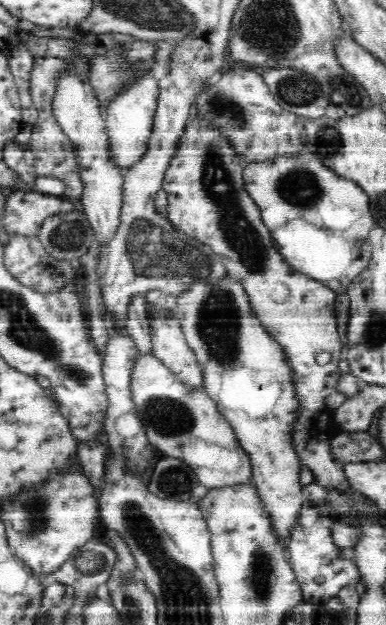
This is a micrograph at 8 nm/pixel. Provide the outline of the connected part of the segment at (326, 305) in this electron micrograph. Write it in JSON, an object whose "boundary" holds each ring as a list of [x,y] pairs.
{"boundary":[[[192,117],[163,180],[162,188],[168,192],[164,214],[222,257],[228,278],[243,285],[254,315],[286,348],[296,374],[294,382],[303,397],[301,424],[314,417],[322,409],[322,399],[336,391],[342,349],[335,316],[337,292],[321,281],[300,275],[284,261],[275,247],[273,232],[262,220],[260,206],[246,190],[246,169],[218,134]]]}

